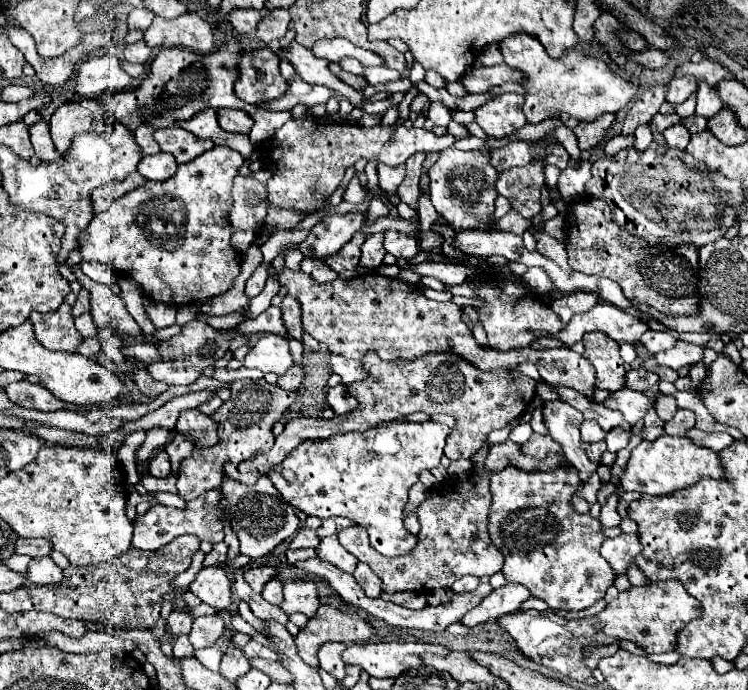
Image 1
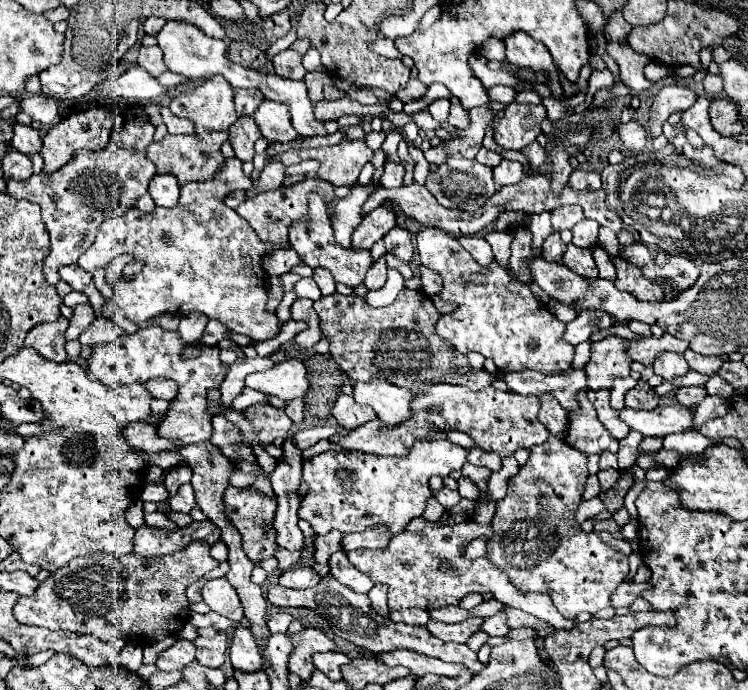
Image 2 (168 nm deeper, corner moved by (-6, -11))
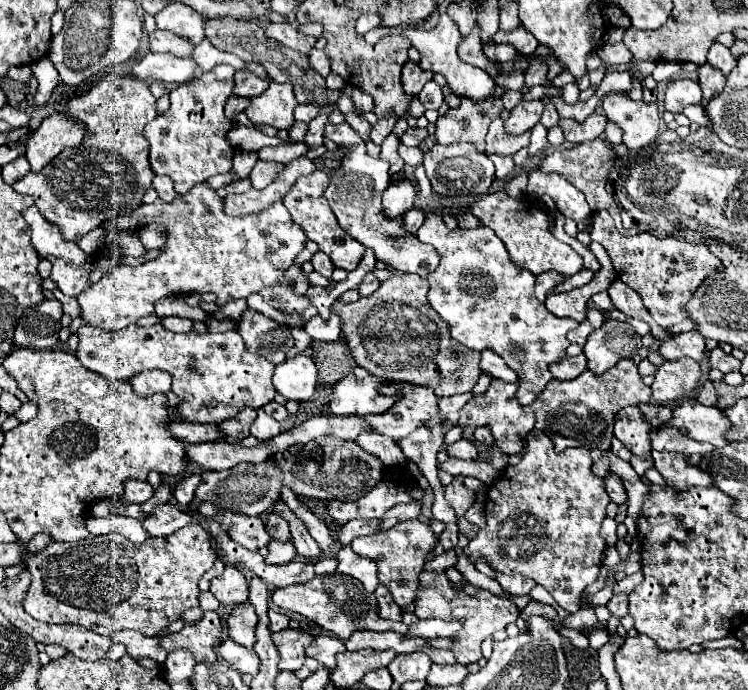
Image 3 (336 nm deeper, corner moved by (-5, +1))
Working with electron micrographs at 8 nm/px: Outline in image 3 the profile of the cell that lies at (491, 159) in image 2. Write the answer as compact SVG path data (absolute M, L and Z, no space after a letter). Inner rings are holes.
M498 117L488 130L486 136L486 154L502 154L502 156L512 156L520 148L526 148L530 144L530 132L524 132L520 136L508 134L504 130L504 121Z

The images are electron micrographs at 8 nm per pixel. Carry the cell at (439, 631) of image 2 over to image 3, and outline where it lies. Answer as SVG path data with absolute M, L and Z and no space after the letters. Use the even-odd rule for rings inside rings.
M420 620L416 622L416 636L420 638L450 638L454 636L454 632L458 632L458 628L462 626L462 622L444 622L444 620Z

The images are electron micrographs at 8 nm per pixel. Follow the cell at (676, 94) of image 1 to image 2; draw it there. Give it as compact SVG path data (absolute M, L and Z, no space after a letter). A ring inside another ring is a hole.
M707 74L703 86L709 96L721 96L721 92L723 92L723 82L719 80L719 76L713 76L713 74Z

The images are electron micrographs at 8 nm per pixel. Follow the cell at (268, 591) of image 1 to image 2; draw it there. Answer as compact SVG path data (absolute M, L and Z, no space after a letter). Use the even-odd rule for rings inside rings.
M277 610L277 612L273 612L273 614L269 616L267 626L269 626L271 632L285 632L291 622L293 622L293 616L291 616L291 614L287 614L285 610Z

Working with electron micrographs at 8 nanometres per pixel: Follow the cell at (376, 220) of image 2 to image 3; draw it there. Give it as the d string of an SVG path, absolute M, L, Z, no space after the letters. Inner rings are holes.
M404 178L398 182L392 182L384 196L382 196L382 204L384 204L384 212L390 218L400 218L404 212L408 212L414 204L418 202L418 188L412 180Z

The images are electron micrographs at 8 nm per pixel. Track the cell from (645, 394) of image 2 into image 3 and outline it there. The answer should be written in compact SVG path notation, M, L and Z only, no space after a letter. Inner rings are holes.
M644 404L640 408L640 412L642 412L644 420L650 424L650 428L660 428L668 420L672 420L672 410L662 404Z

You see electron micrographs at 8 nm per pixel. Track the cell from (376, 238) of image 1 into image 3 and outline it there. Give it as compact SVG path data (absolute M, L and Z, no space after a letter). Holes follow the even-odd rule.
M370 272L370 274L364 276L364 280L362 280L360 288L358 288L358 294L360 294L360 296L370 296L372 292L378 290L378 286L380 286L380 282L378 282L376 276Z

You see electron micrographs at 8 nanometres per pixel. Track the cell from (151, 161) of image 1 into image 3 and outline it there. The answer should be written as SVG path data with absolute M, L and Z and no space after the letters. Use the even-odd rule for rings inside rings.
M154 176L152 186L154 186L154 190L158 192L158 196L160 196L164 202L174 202L174 200L176 200L174 182L170 180L170 176Z

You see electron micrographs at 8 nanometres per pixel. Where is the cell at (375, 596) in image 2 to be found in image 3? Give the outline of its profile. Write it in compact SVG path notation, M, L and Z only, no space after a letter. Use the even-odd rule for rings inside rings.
M378 586L378 590L374 594L376 594L376 600L378 600L378 616L380 618L386 618L386 620L402 620L400 606L394 604L388 588Z

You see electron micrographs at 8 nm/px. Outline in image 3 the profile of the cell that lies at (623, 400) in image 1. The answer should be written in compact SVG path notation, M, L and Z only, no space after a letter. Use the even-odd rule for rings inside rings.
M684 400L674 408L674 420L670 420L670 426L686 430L692 440L722 448L728 444L724 434L732 428L732 422L718 408L702 406L698 400Z

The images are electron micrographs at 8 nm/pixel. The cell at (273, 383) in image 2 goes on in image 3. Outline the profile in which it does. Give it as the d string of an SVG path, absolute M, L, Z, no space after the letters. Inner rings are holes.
M296 354L292 360L276 366L272 380L286 400L306 402L316 394L316 374L314 362L306 354Z

